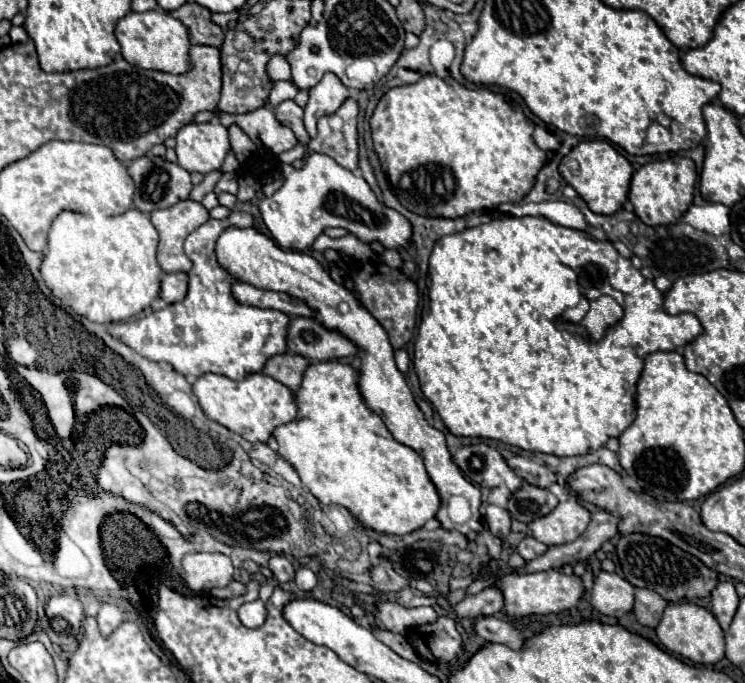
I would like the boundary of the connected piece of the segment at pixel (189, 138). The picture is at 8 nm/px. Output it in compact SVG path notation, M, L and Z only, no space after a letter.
M220 122L188 124L176 134L178 164L188 172L208 174L220 170L230 152L228 128Z

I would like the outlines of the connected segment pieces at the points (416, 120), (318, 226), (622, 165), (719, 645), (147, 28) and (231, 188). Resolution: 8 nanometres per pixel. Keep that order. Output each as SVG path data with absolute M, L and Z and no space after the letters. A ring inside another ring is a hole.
M428 74L428 76L422 76L418 82L414 84L406 84L406 86L398 86L398 88L392 88L388 90L382 100L378 102L372 118L370 118L370 126L372 126L372 140L374 140L374 150L382 162L382 168L386 170L388 174L388 180L390 180L390 186L392 186L392 192L396 194L396 198L402 202L402 206L406 206L410 212L414 214L420 214L420 216L432 216L432 218L462 218L462 216L468 216L470 212L476 212L476 210L488 210L488 208L496 208L504 202L522 202L524 196L530 192L530 188L534 186L534 180L538 176L538 172L544 168L544 164L548 162L548 154L544 150L540 150L532 138L534 134L534 124L524 116L524 112L510 104L508 100L502 98L502 94L498 92L492 92L488 88L476 88L476 90L470 90L466 88L464 84L456 82L454 78L448 78L448 80L442 80L434 74Z
M306 154L306 164L300 170L294 170L292 166L282 164L282 174L286 178L282 188L274 192L270 198L264 196L258 200L258 210L262 214L262 220L280 248L305 251L312 247L311 244L322 234L324 228L344 228L350 234L354 234L358 240L366 244L380 242L388 250L406 250L408 246L412 246L412 224L398 210L380 204L376 194L372 192L372 188L366 184L362 176L356 176L350 170L342 168L330 156Z
M595 139L592 142L580 142L560 164L560 174L586 200L586 204L592 212L616 214L624 206L624 202L628 200L634 168L608 142Z
M670 602L656 628L656 634L668 650L682 654L696 664L716 664L724 658L724 630L720 628L716 616L704 606L692 602Z
M148 10L148 12L130 12L126 14L114 30L120 46L122 58L144 70L160 70L168 74L186 74L192 70L190 62L190 30L176 18L172 18L164 10Z
M224 174L222 176L222 180L216 184L216 196L220 196L222 192L228 192L228 194L236 194L238 192L236 174Z

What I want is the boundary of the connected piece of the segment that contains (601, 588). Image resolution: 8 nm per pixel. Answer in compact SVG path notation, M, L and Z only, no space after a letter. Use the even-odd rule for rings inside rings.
M602 570L594 578L590 604L606 616L622 618L634 606L634 592L636 588L626 578Z

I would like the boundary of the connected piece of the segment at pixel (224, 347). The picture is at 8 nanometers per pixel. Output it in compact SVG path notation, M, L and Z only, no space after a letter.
M232 210L226 220L210 218L186 238L184 246L192 268L188 272L188 294L182 302L168 304L134 322L114 322L108 326L108 332L144 358L168 362L188 378L200 378L212 372L232 380L244 380L250 374L262 372L272 356L284 354L290 316L278 310L256 310L254 306L240 304L232 294L232 274L216 258L216 240L230 226L250 228L254 226L254 218L248 212Z

